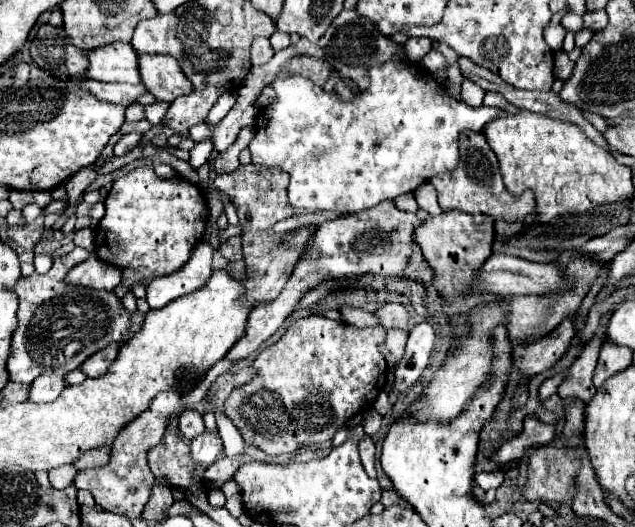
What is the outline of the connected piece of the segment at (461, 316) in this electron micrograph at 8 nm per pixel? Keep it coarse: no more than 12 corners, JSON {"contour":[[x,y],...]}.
{"contour":[[441,211],[413,233],[455,337],[497,299],[467,291],[491,255],[493,217]]}

